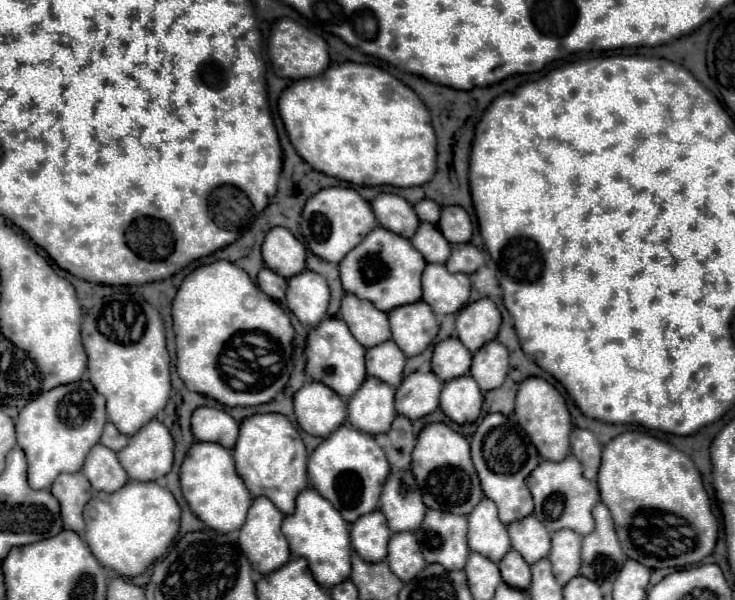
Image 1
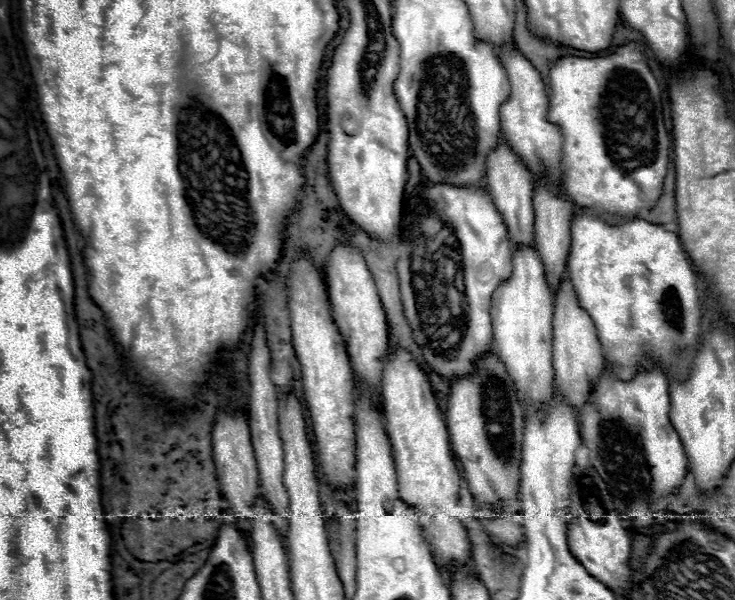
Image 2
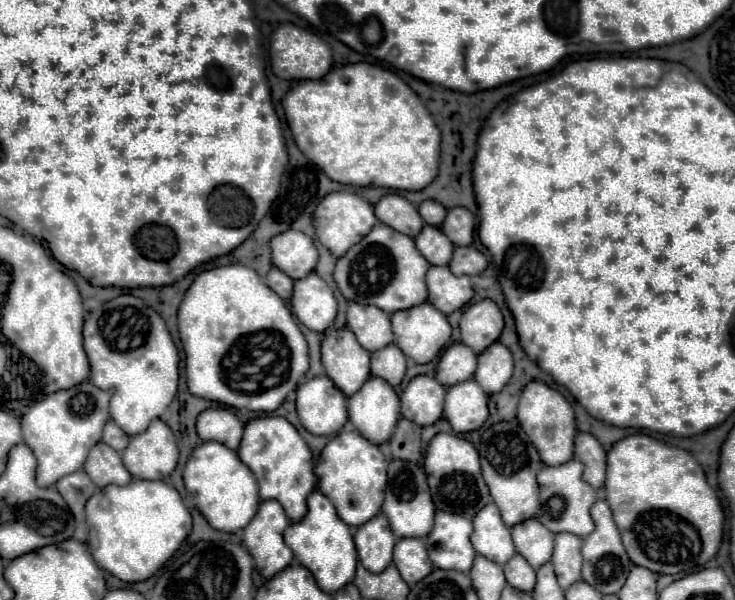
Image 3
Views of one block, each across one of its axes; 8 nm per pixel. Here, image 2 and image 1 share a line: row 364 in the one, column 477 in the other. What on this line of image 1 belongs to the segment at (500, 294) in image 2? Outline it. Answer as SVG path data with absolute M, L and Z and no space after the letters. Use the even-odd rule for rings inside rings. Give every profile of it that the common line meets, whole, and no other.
M482 498L476 510L468 514L468 546L492 562L500 562L512 550L506 526L498 520L496 504L490 498Z

